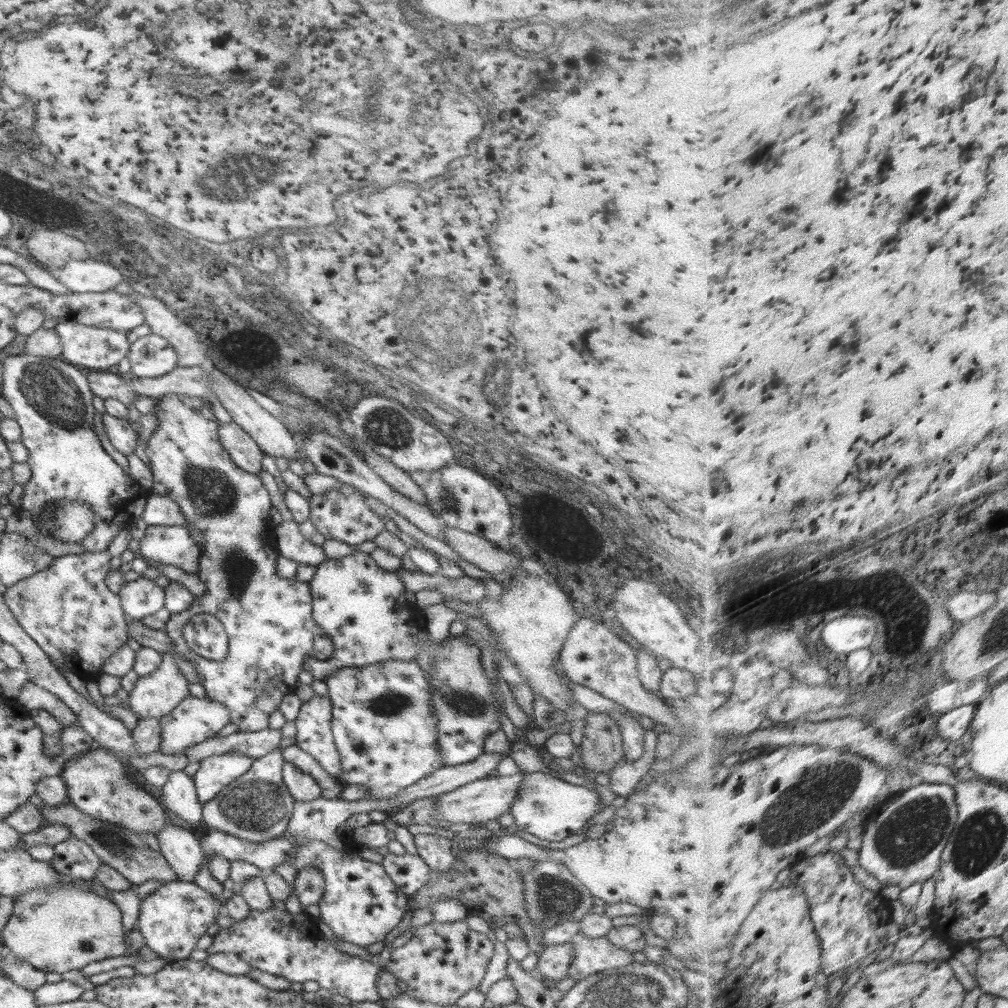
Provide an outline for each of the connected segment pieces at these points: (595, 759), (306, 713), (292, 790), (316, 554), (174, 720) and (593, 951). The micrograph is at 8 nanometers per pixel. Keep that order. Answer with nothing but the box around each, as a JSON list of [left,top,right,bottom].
[[581,711,623,775],[294,695,342,785],[282,762,323,802],[274,521,327,566],[158,695,230,756],[568,931,634,981]]

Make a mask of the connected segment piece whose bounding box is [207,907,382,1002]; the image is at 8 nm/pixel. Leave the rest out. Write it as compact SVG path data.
M277 907L262 912L251 910L245 919L217 933L207 952L233 952L252 968L275 974L290 983L314 981L330 993L341 994L352 1001L378 1002L381 996L377 992L376 980L382 970L379 964L339 952L330 941L321 937L317 923L318 918L311 917L305 911L292 914Z

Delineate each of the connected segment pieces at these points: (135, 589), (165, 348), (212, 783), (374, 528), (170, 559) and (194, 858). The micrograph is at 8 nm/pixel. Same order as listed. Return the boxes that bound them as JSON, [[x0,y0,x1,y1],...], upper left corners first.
[[118,576,165,619],[127,333,178,378],[192,754,256,805],[309,483,384,546],[138,525,201,573],[155,825,204,880]]

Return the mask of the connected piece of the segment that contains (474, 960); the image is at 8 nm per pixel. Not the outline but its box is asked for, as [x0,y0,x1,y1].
[384,920,493,1006]

